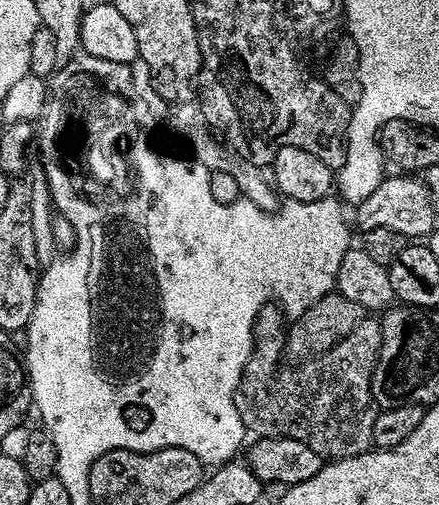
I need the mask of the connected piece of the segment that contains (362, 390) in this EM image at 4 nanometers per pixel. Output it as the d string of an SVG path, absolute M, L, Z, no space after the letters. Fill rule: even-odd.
M272 307L262 308L253 324L253 353L235 394L237 413L245 429L257 438L282 436L295 438L295 442L307 442L307 446L323 458L342 460L370 451L379 411L371 394L371 374L379 358L380 319L367 318L359 322L347 338L322 356L310 359L304 365L305 372L300 372L297 366L281 368L287 332L283 324L281 328L282 313ZM352 344L369 357L349 356L348 347Z

